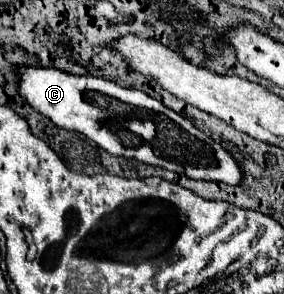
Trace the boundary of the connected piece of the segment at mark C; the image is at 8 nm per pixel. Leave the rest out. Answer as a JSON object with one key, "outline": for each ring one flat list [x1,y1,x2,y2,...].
{"outline":[[22,68,18,74,20,94,34,110,48,116,56,126,88,136,114,156,134,158,192,180,226,182,230,186,242,182,242,168,226,148,142,90,122,88,96,76,72,76,56,68]]}

